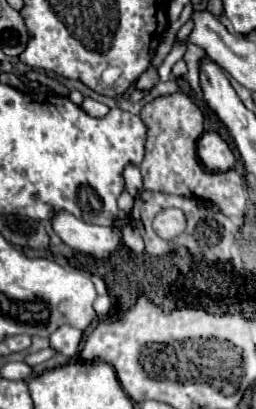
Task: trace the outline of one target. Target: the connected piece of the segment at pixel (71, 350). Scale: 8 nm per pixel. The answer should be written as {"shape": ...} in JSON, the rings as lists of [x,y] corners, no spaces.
{"shape":[[[62,325],[50,335],[50,347],[56,349],[58,353],[66,355],[68,359],[78,357],[80,341],[82,341],[82,331],[74,329],[70,325]]]}

